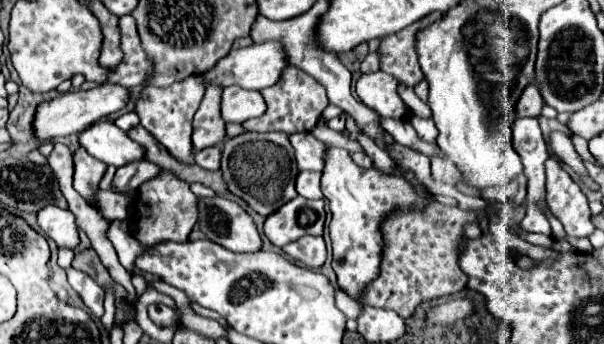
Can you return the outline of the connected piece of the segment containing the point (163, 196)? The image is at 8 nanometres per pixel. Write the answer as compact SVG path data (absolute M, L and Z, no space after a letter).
M164 170L158 178L152 178L150 182L144 182L138 188L138 200L134 210L134 224L138 228L136 238L146 244L154 246L160 242L186 242L188 234L192 232L196 224L196 196L190 190L190 184L176 178L172 172Z

